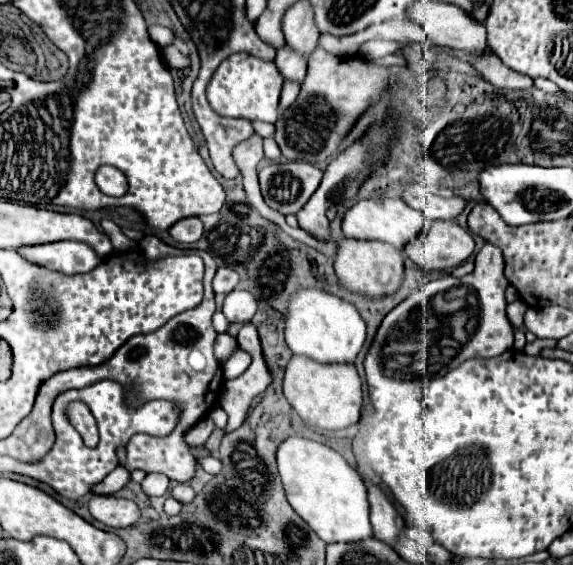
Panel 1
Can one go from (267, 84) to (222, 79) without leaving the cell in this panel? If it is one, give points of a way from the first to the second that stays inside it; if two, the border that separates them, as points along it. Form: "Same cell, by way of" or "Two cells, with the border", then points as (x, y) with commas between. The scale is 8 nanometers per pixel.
Same cell, by way of (264, 79)

